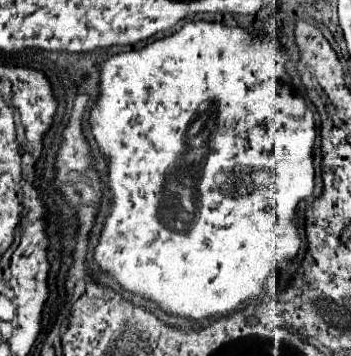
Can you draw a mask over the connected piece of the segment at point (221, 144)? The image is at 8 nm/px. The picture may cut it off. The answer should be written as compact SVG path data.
M187 22L179 32L155 40L141 50L129 50L111 56L101 68L101 96L91 110L93 136L101 152L109 158L109 182L107 188L113 194L111 214L101 232L101 242L95 248L97 264L113 276L125 290L137 292L159 304L161 310L191 320L205 320L211 316L227 316L241 308L251 298L261 298L267 290L273 268L285 268L287 260L297 256L299 236L293 224L295 210L305 196L313 194L315 170L313 170L313 142L315 122L305 100L297 96L291 86L291 78L285 72L285 50L271 40L259 38L243 28L229 28L213 22Z

